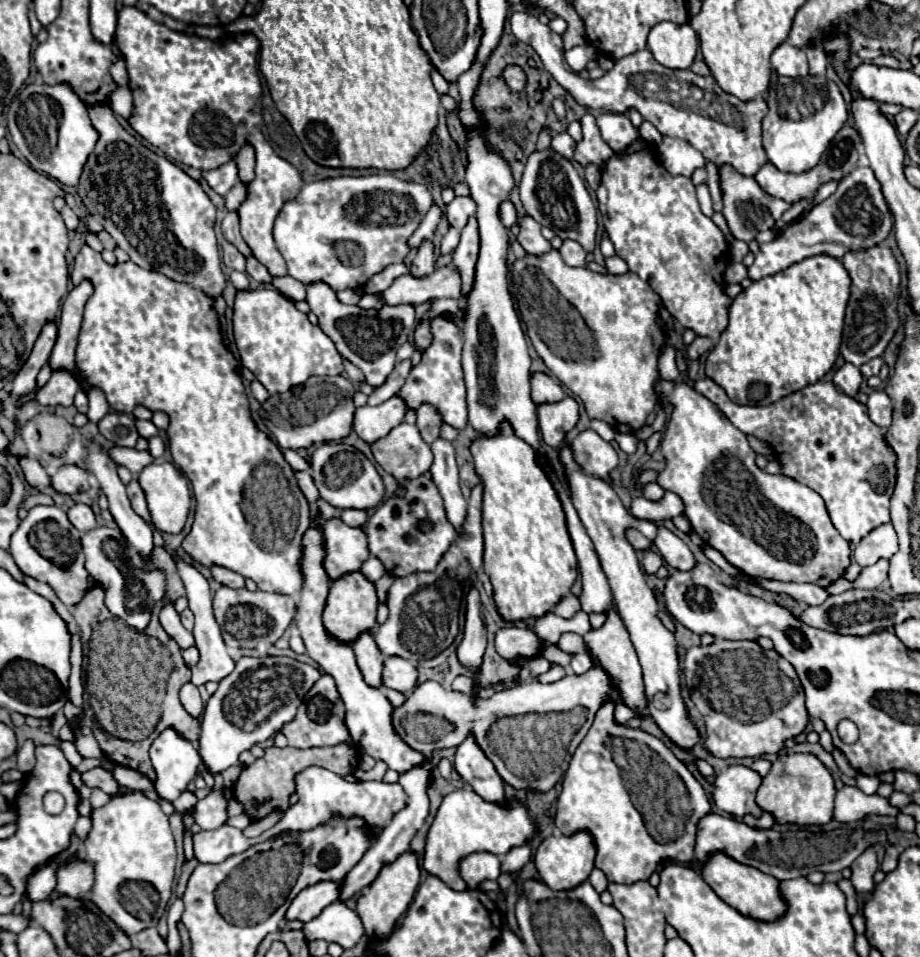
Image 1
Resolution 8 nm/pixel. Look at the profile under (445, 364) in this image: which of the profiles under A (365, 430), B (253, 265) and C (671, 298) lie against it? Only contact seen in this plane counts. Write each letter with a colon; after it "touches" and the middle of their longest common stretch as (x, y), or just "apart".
A: touches (402, 400)
B: apart
C: apart

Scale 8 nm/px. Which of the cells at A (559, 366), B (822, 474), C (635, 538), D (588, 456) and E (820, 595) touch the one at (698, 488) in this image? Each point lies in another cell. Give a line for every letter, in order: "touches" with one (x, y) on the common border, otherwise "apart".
A: touches (654, 390)
B: touches (825, 505)
C: apart
D: apart
E: touches (792, 582)

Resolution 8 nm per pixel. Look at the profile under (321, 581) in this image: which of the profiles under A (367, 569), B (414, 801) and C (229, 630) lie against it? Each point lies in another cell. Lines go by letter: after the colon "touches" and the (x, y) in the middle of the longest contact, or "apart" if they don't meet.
A: apart
B: touches (414, 765)
C: touches (295, 612)

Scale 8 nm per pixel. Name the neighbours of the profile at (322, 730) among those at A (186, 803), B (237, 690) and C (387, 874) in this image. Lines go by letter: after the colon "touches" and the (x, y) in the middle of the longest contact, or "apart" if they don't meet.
A: apart
B: touches (301, 703)
C: apart

